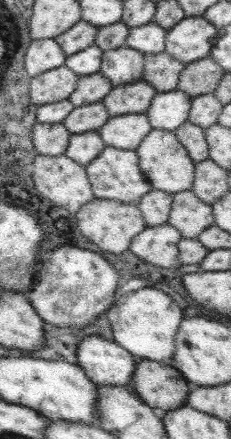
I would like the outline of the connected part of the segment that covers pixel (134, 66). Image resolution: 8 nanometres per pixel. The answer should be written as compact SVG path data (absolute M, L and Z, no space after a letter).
M127 45L103 52L99 72L115 88L142 81L145 53Z

